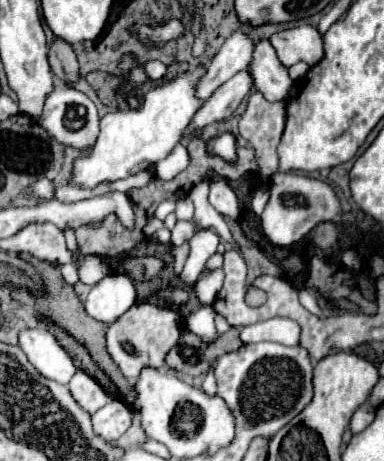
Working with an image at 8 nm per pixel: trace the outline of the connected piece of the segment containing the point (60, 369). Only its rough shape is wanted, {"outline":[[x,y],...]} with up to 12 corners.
{"outline":[[44,323],[20,333],[20,349],[46,379],[68,383],[70,355]]}

